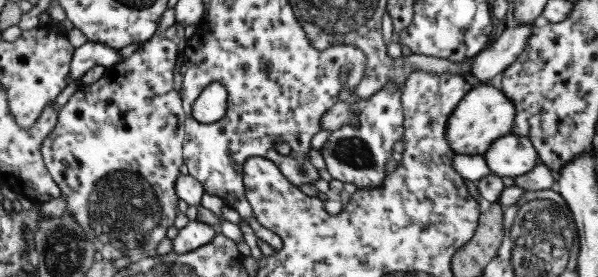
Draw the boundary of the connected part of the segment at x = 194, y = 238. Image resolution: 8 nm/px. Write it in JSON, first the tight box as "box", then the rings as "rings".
{"box":[172,220,215,255],"rings":[[[189,220],[188,224],[182,229],[178,229],[177,236],[172,239],[173,252],[176,255],[184,255],[194,251],[211,242],[215,238],[215,228],[199,220]]]}

